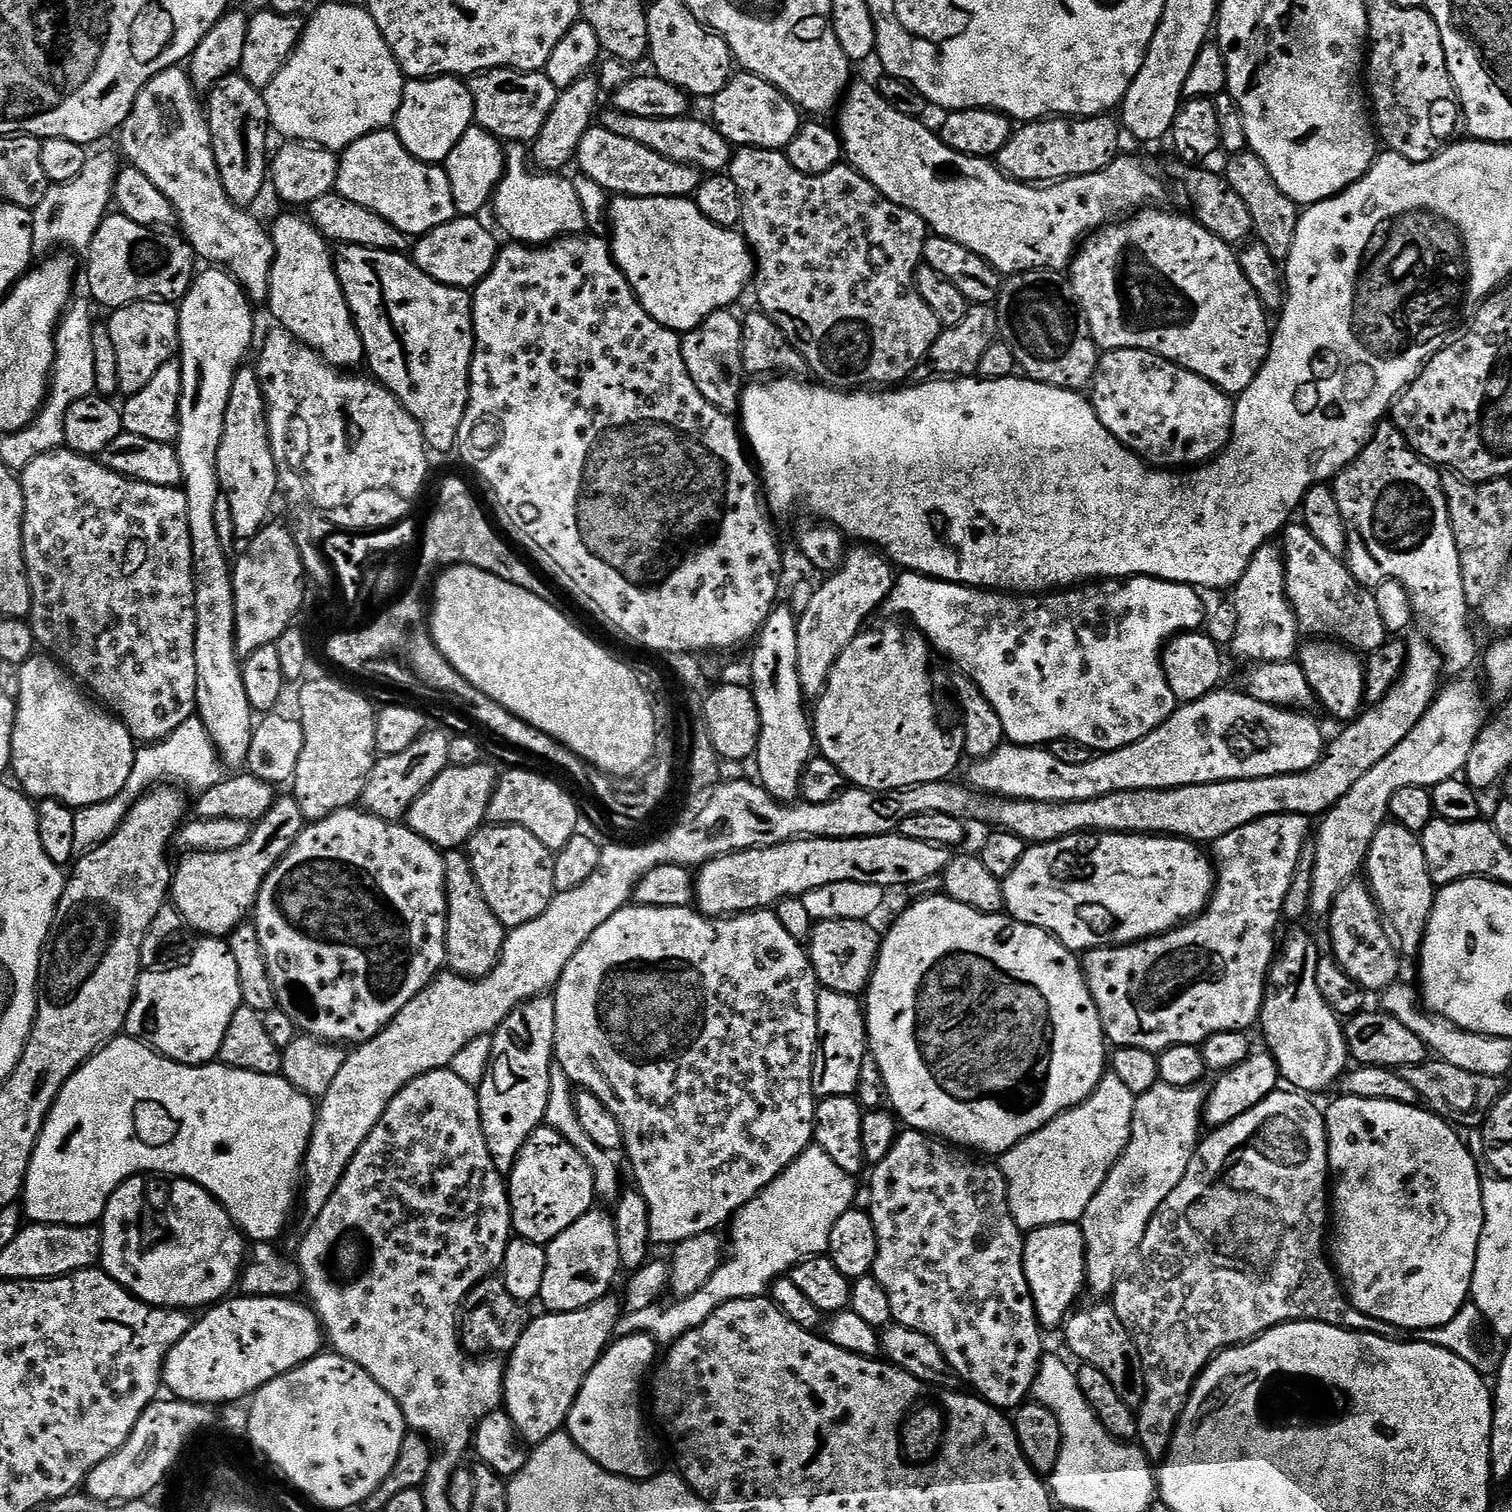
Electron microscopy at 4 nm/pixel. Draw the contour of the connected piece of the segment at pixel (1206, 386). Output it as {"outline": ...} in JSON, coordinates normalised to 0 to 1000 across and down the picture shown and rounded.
{"outline":[[[736,230],[731,232],[727,236],[725,241],[725,248],[723,249],[721,255],[721,264],[722,270],[726,274],[729,282],[731,282],[731,284],[734,284],[734,287],[737,287],[737,290],[739,290],[741,294],[743,294],[744,296],[747,296],[748,299],[751,299],[755,304],[768,311],[783,311],[786,308],[793,308],[799,306],[812,294],[813,291],[815,290],[815,280],[817,278],[816,265],[813,260],[808,259],[807,257],[804,257],[800,251],[790,247],[787,245],[784,245],[780,241],[769,238],[768,235],[764,235],[763,233],[753,231],[752,230]]]}

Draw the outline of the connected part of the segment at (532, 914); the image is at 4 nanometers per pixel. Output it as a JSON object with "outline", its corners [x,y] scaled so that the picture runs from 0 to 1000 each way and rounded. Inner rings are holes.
{"outline":[[[323,545],[312,552],[308,559],[308,565],[313,581],[316,581],[319,594],[321,594],[324,602],[327,602],[329,610],[332,610],[334,614],[338,615],[343,612],[348,612],[348,610],[353,610],[353,607],[356,607],[361,602],[361,599],[364,599],[368,590],[366,564],[361,560],[358,560],[358,557],[356,557],[356,554],[351,552],[351,549],[345,549],[345,546],[339,545]]]}

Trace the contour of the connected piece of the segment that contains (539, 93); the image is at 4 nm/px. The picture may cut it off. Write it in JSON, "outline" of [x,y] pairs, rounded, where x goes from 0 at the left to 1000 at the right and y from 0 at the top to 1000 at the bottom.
{"outline":[[[327,45],[324,48],[318,48],[312,51],[309,57],[310,62],[313,63],[314,81],[329,93],[339,93],[341,97],[349,96],[356,91],[358,83],[361,83],[364,73],[366,73],[369,63],[366,54],[364,54],[359,46],[341,48],[339,45]]]}

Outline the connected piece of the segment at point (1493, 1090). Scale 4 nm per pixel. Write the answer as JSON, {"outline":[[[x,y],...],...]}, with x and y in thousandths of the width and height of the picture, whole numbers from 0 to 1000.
{"outline":[[[945,700],[938,705],[930,705],[925,707],[925,710],[927,713],[930,713],[930,716],[933,716],[933,718],[935,718],[941,732],[966,747],[978,747],[987,735],[987,732],[995,726],[996,722],[996,714],[994,712],[972,710],[972,708],[959,705],[959,702],[952,700]]]}

